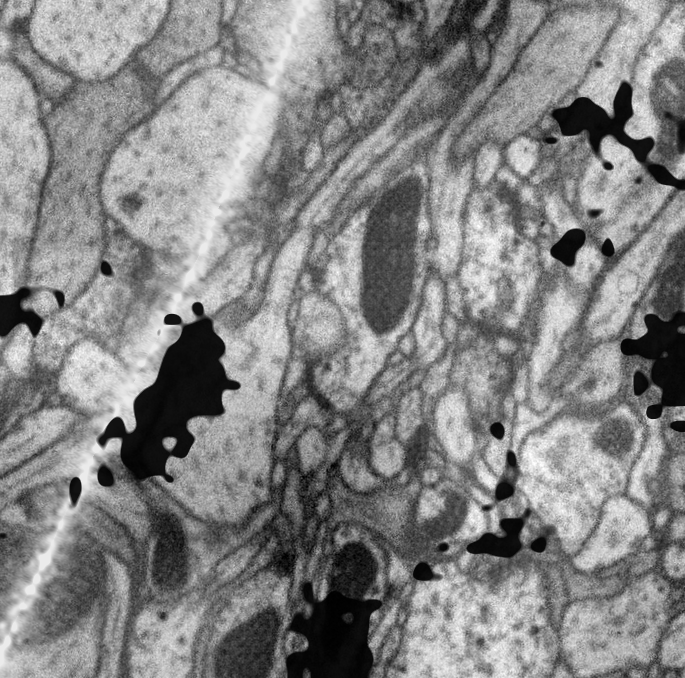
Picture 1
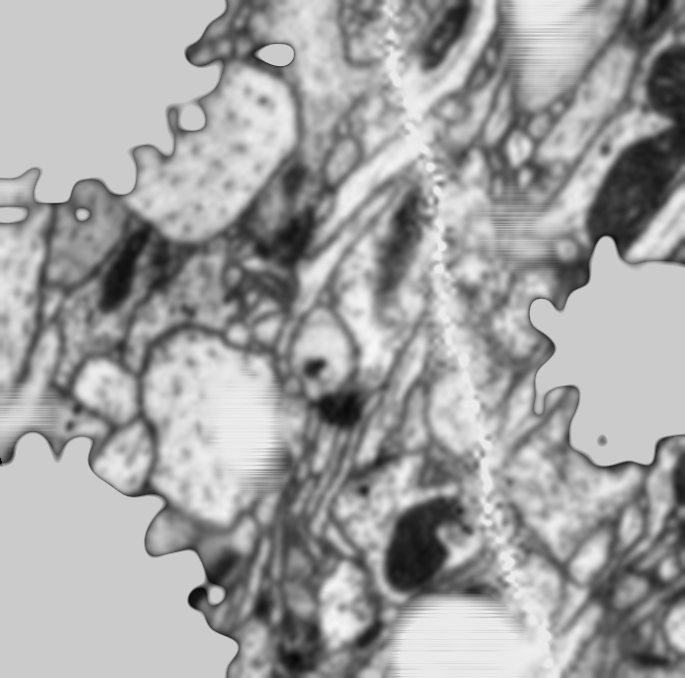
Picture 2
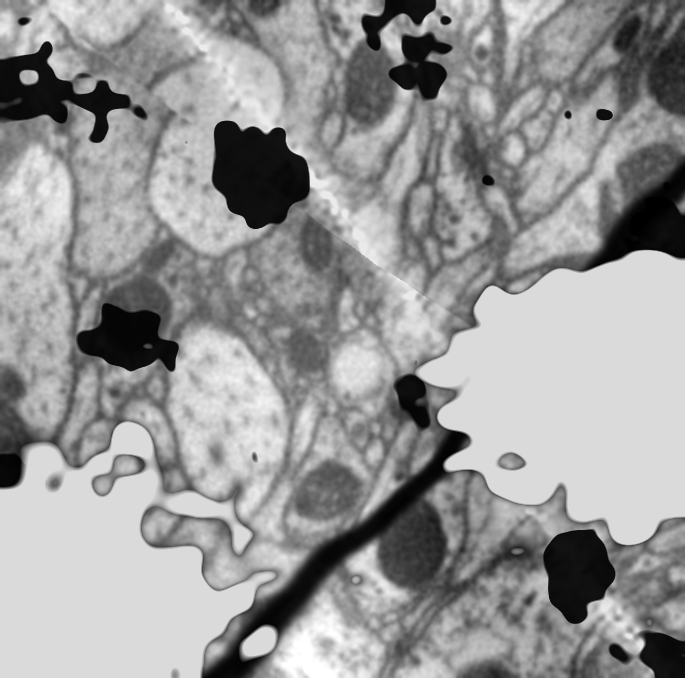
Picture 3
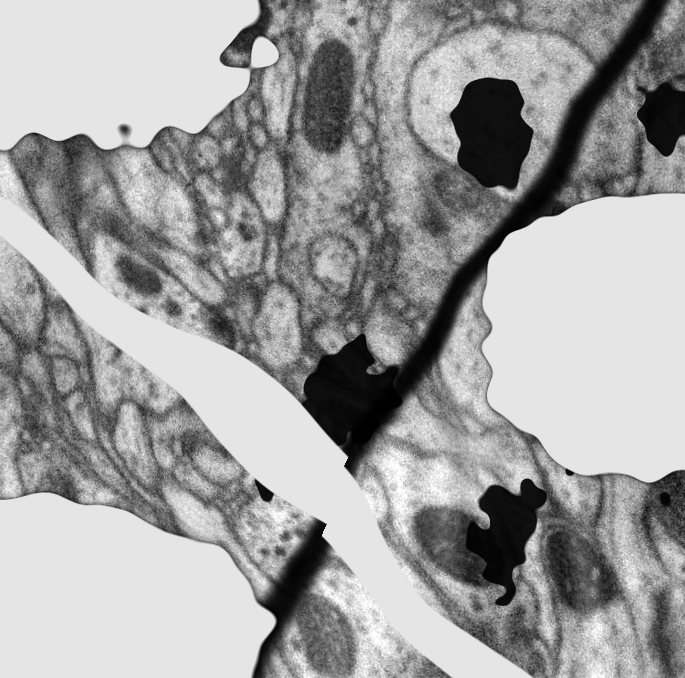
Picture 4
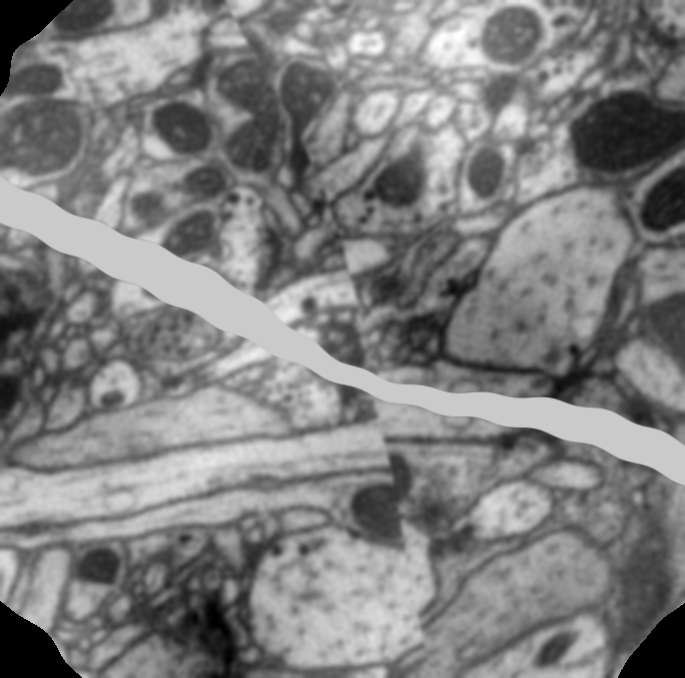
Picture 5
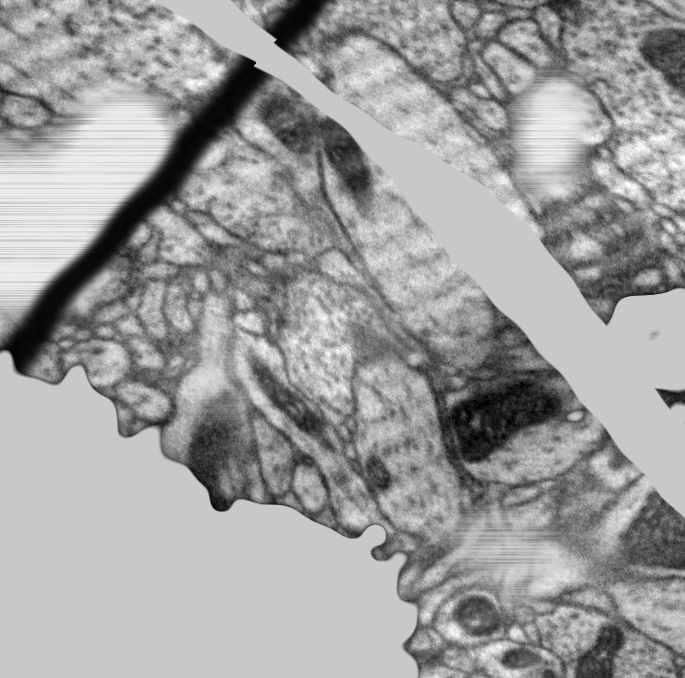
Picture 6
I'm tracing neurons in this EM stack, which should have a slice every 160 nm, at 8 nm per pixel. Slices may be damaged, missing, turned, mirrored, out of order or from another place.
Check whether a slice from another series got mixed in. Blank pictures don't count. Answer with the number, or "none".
6

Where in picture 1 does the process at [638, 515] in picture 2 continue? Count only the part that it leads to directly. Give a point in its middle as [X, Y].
[645, 468]

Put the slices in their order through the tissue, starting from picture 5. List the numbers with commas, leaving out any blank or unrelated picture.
5, 1, 2, 3, 4

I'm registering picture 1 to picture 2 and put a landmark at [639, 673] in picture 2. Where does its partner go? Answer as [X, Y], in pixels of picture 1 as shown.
[647, 672]

